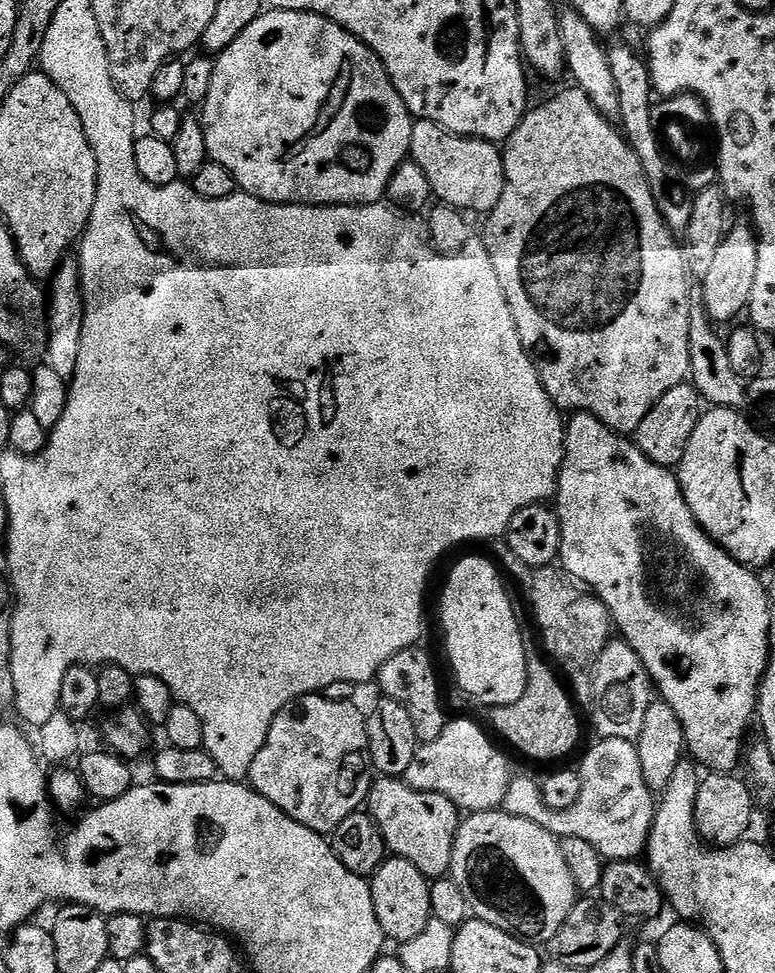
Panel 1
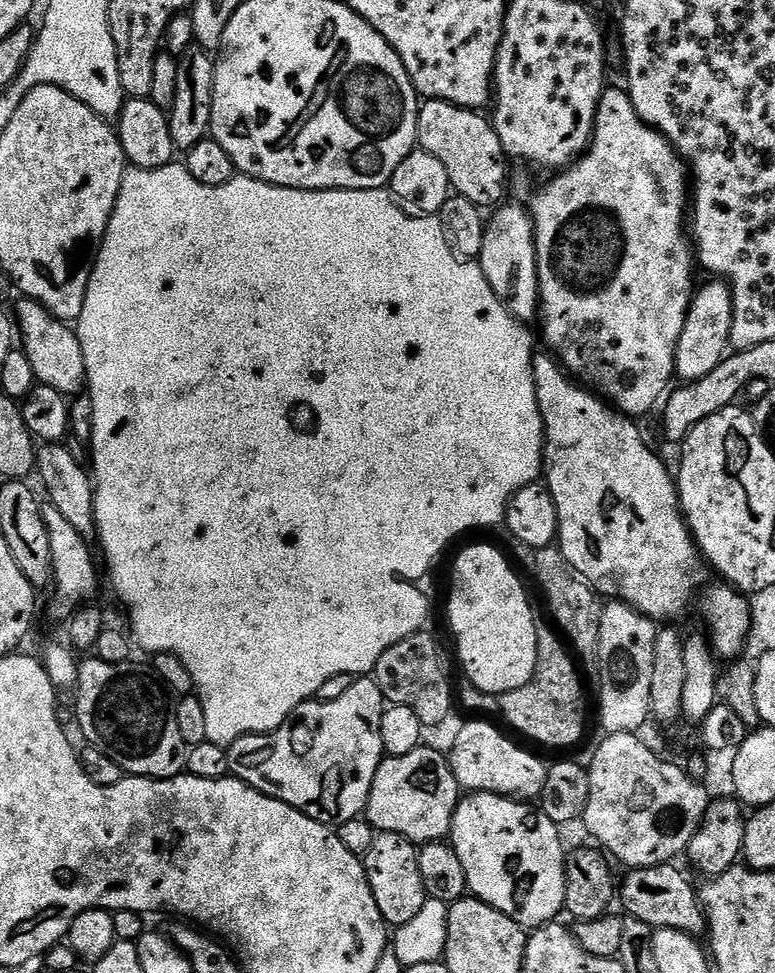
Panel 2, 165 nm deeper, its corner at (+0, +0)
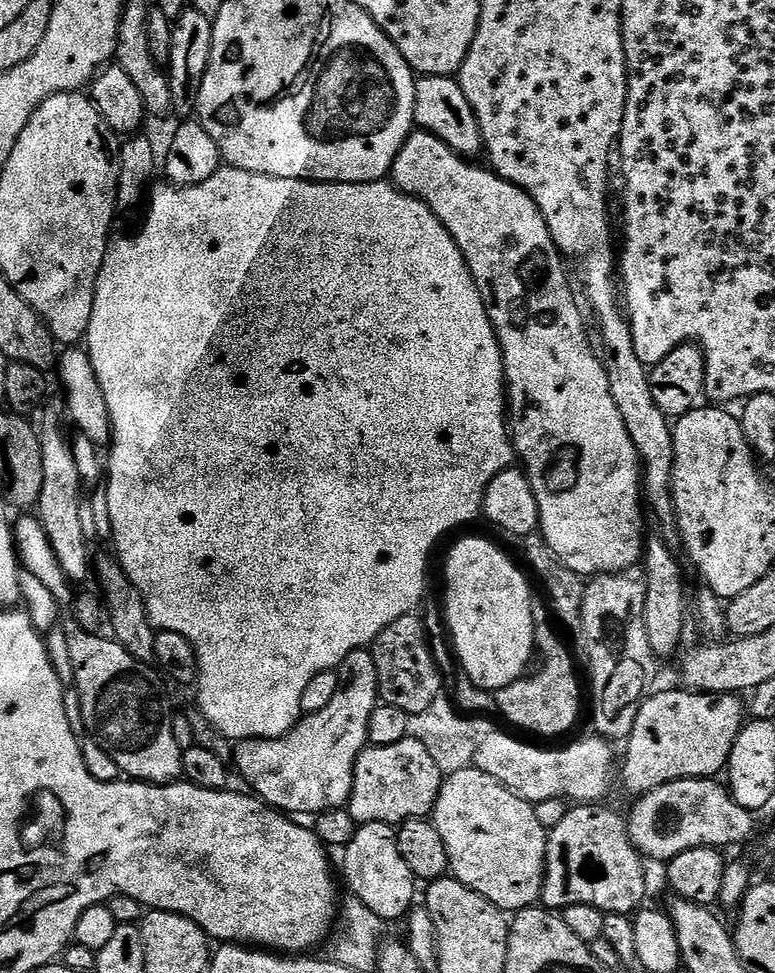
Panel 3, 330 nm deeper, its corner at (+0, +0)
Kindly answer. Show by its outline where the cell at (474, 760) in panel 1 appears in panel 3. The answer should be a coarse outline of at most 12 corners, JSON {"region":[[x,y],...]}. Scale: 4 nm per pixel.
{"region":[[492,730],[475,767],[533,806],[595,804],[618,756],[595,734],[565,748]]}

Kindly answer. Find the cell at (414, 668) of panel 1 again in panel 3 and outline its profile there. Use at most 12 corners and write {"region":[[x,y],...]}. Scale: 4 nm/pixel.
{"region":[[413,614],[370,645],[380,700],[408,717],[442,695]]}

